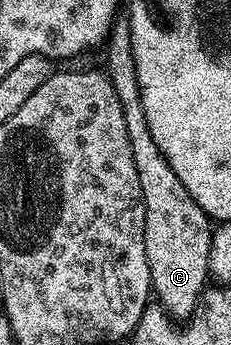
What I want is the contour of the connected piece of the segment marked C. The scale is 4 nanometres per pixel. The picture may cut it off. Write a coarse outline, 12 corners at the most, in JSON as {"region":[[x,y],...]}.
{"region":[[127,19],[104,56],[146,206],[146,262],[169,316],[210,280],[214,224],[146,123]]}

